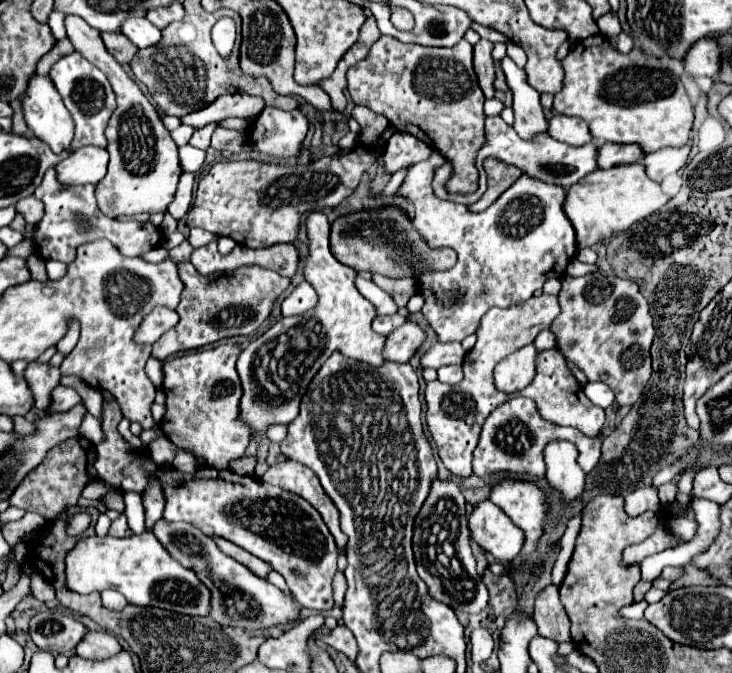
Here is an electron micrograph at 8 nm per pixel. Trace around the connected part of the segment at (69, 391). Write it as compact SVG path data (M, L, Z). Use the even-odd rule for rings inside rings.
M57 386L51 392L51 404L47 406L47 414L55 414L55 412L67 412L69 408L73 408L75 404L79 404L81 398L73 388L65 388L65 386Z

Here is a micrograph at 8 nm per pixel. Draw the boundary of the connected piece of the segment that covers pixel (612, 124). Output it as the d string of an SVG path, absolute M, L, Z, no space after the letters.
M601 34L579 40L573 46L561 64L565 78L563 90L555 94L555 112L585 120L591 136L599 142L639 144L645 154L689 142L693 126L691 100L683 82L659 58L647 56L639 46L629 54L621 54Z

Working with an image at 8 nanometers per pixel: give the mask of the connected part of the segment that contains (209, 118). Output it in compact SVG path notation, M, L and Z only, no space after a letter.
M241 92L223 94L215 102L211 102L209 106L205 106L203 110L197 110L197 112L183 116L181 124L187 124L187 126L199 130L211 122L219 122L219 120L231 118L231 116L237 116L237 118L255 116L263 110L263 106L265 104L261 98L255 98L249 94L241 94Z

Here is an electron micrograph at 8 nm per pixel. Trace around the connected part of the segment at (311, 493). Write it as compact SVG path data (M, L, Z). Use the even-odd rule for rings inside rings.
M293 460L277 462L265 472L261 480L275 484L275 486L283 486L285 490L291 490L299 494L301 498L305 498L323 516L323 522L333 534L337 548L341 550L347 548L347 536L341 532L341 524L339 524L339 510L335 508L333 500L321 488L319 478L315 478L315 474L307 470L307 466L293 462Z

